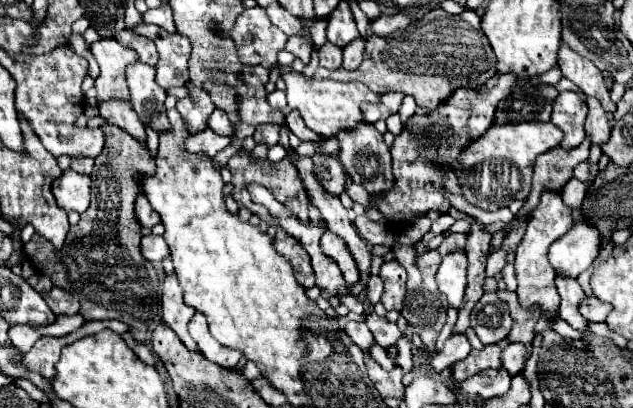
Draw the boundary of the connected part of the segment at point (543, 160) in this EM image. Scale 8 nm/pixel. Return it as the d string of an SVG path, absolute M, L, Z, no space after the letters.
M586 135L584 143L580 143L580 147L562 149L558 145L552 151L538 155L538 159L534 163L532 191L524 205L526 211L532 211L538 205L542 191L560 191L566 185L566 181L572 179L572 169L580 161L588 159L588 149L590 149L590 143L588 143L588 135Z

